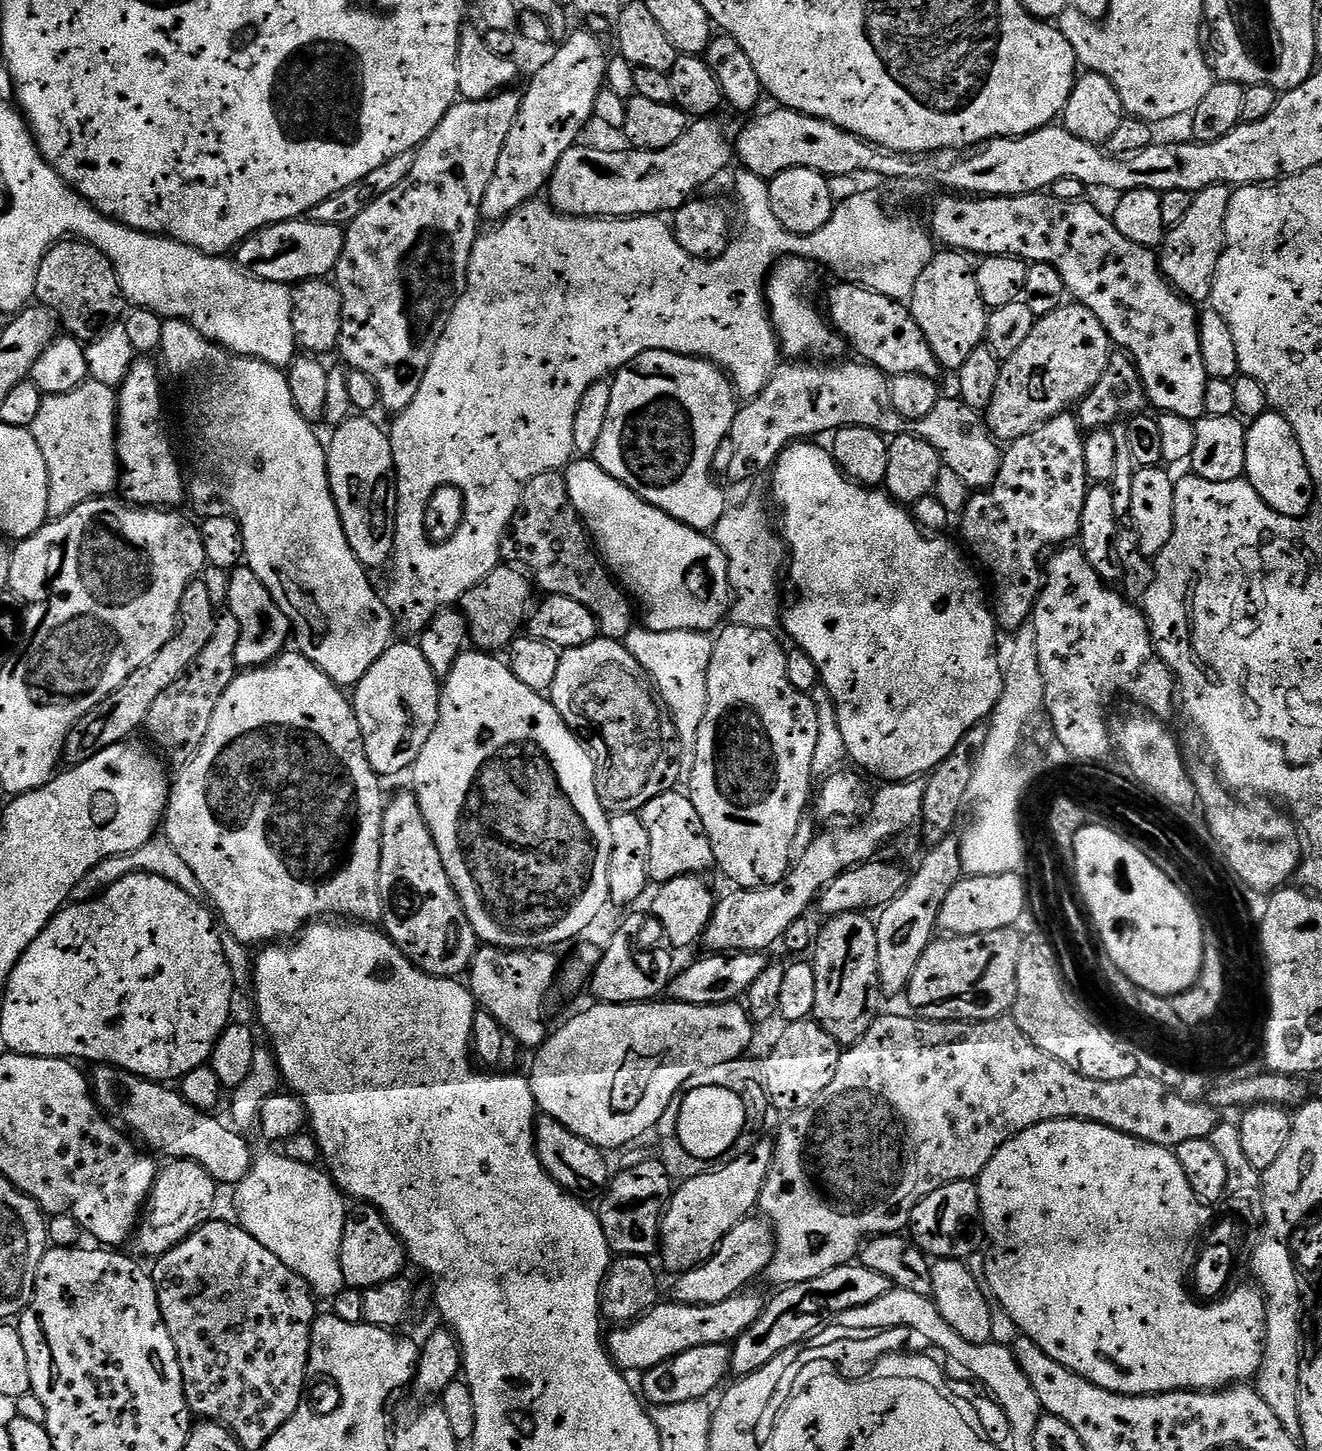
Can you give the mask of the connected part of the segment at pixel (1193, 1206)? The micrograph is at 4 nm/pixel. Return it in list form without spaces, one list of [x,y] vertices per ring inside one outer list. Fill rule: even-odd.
[[[1051,1120],[1035,1124],[1022,1134],[1012,1137],[990,1158],[986,1170],[978,1177],[980,1190],[980,1219],[984,1221],[987,1243],[992,1243],[990,1263],[987,1265],[989,1284],[998,1302],[1014,1320],[1019,1331],[1031,1340],[1054,1362],[1077,1372],[1082,1378],[1102,1386],[1102,1390],[1117,1392],[1123,1396],[1156,1396],[1159,1392],[1182,1392],[1185,1390],[1215,1390],[1233,1384],[1248,1382],[1255,1377],[1262,1362],[1264,1349],[1264,1294],[1259,1287],[1246,1286],[1235,1296],[1216,1300],[1215,1303],[1194,1302],[1188,1289],[1181,1287],[1181,1275],[1190,1258],[1190,1242],[1198,1230],[1210,1219],[1209,1205],[1202,1203],[1190,1190],[1182,1166],[1178,1166],[1175,1151],[1148,1144],[1101,1124],[1089,1120]]]

